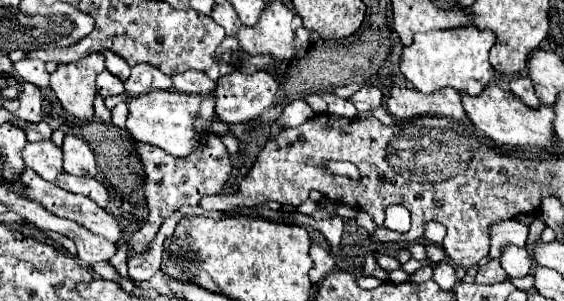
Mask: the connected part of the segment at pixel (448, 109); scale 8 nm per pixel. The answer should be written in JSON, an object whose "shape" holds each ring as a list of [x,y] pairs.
{"shape":[[[392,88],[386,104],[388,112],[396,120],[414,120],[426,114],[468,120],[462,106],[462,94],[454,88],[444,88],[436,94],[422,94],[410,88]]]}

